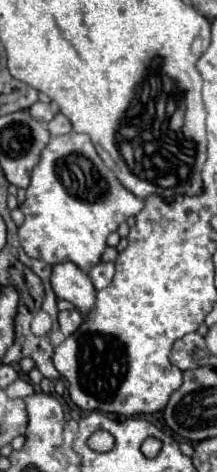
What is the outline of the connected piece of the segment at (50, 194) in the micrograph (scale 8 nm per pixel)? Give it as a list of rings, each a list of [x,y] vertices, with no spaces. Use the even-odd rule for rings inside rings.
[[[86,133],[58,135],[42,149],[40,161],[32,169],[26,199],[20,205],[26,217],[18,229],[20,245],[34,259],[50,265],[72,261],[88,273],[100,261],[108,235],[128,217],[136,217],[142,207],[144,201],[132,195],[104,165]]]

